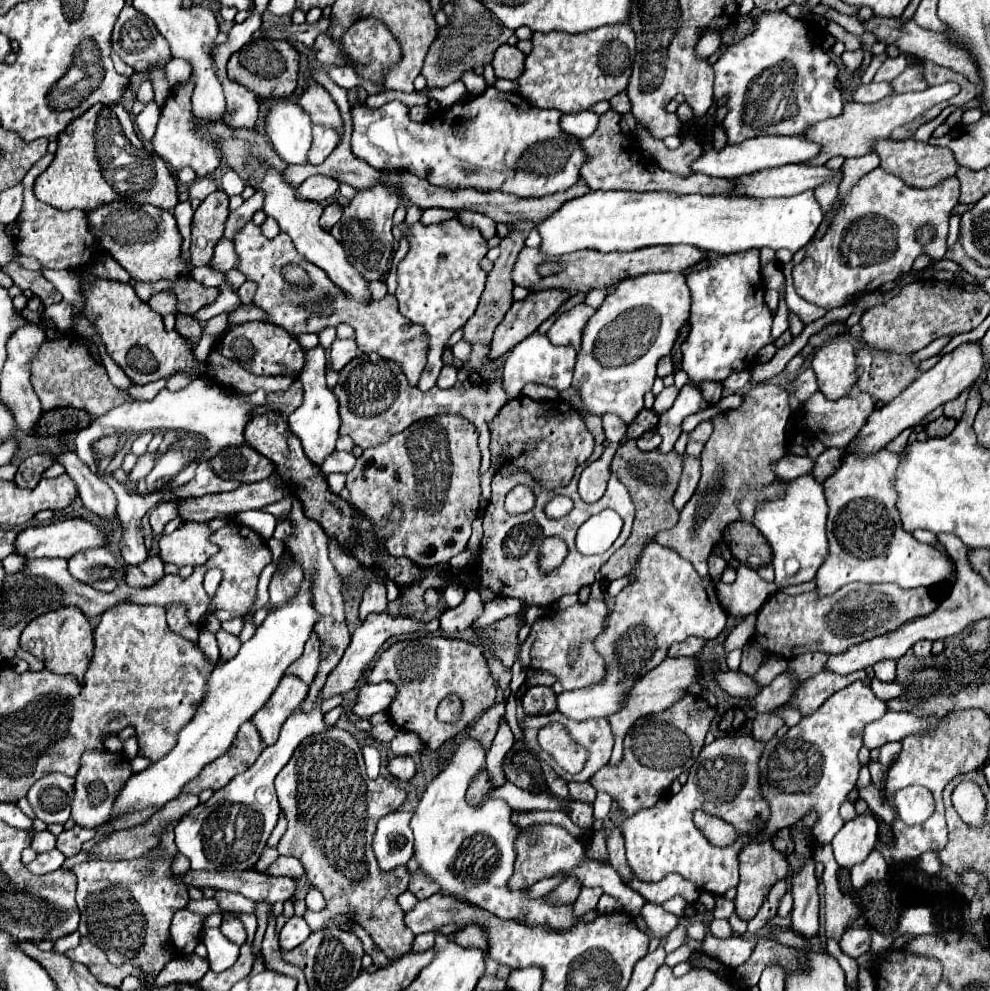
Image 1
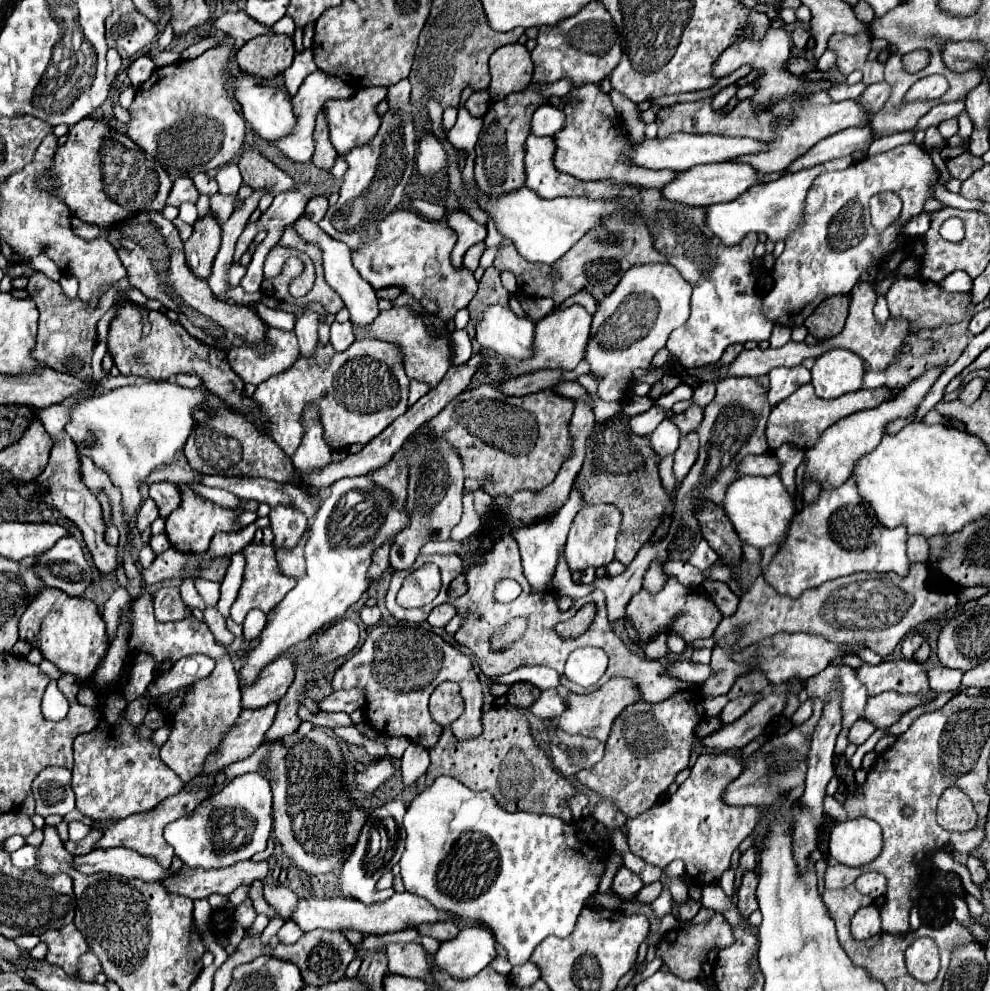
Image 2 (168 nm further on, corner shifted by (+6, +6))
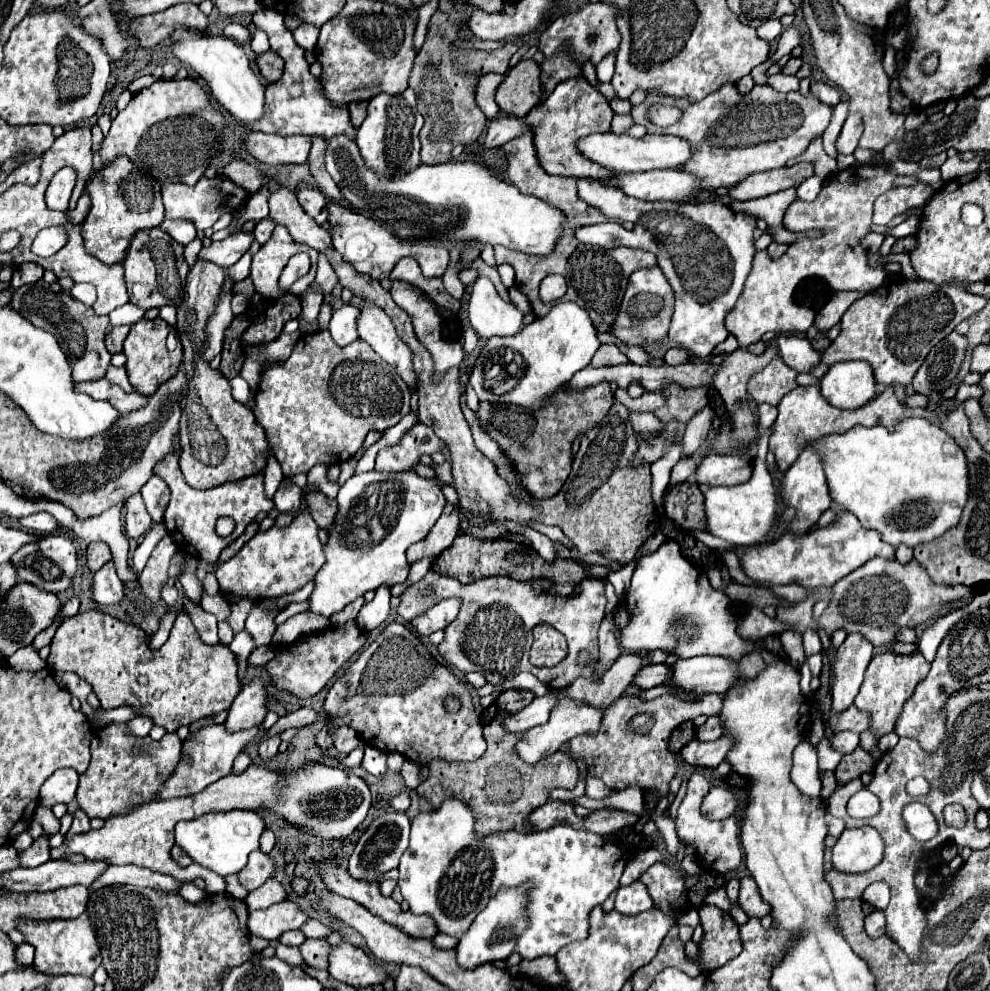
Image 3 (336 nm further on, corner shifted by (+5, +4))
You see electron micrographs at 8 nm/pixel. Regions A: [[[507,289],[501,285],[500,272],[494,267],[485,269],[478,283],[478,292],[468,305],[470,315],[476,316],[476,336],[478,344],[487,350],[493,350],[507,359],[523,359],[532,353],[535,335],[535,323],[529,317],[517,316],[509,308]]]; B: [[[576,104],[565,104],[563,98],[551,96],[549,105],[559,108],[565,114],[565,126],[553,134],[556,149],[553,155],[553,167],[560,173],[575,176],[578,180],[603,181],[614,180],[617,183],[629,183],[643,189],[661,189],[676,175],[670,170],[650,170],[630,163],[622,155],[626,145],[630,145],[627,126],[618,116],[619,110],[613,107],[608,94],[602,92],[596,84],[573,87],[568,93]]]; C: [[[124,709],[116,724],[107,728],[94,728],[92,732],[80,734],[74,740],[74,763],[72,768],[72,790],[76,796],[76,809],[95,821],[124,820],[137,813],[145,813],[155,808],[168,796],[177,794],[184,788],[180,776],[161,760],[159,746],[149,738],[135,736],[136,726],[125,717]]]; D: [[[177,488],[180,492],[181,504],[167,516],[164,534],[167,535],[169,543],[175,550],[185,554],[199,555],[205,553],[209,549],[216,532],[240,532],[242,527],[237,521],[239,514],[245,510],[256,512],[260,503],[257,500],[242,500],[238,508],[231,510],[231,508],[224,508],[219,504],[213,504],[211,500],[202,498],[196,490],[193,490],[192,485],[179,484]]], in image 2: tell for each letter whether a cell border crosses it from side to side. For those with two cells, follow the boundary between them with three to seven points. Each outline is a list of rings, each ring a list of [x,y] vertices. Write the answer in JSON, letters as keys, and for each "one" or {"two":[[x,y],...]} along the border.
{"A":{"two":[[507,305],[499,303],[490,304],[481,313],[477,322]]},"B":"one","C":"one","D":"one"}

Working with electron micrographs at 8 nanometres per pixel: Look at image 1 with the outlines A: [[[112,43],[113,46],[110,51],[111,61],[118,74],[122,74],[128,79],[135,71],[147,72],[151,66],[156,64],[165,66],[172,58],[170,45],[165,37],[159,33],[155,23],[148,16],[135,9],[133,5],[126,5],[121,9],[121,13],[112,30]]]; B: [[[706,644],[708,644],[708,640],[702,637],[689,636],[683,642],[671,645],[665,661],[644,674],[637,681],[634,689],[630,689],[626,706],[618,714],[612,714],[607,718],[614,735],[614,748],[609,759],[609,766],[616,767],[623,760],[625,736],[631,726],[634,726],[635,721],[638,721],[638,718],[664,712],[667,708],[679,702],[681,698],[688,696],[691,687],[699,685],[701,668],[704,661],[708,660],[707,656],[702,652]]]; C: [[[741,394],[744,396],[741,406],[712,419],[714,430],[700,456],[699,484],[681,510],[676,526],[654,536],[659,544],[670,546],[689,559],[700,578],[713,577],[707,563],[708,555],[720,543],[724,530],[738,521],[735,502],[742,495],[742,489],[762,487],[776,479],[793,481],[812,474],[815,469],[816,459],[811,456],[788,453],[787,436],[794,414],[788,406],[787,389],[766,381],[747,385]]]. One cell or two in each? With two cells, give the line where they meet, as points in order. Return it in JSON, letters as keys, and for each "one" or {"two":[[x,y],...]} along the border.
{"A":{"two":[[111,49],[124,61],[136,70]]},"B":{"two":[[702,652],[694,655],[668,657]]},"C":{"two":[[787,453],[773,465],[774,474],[777,478]]}}

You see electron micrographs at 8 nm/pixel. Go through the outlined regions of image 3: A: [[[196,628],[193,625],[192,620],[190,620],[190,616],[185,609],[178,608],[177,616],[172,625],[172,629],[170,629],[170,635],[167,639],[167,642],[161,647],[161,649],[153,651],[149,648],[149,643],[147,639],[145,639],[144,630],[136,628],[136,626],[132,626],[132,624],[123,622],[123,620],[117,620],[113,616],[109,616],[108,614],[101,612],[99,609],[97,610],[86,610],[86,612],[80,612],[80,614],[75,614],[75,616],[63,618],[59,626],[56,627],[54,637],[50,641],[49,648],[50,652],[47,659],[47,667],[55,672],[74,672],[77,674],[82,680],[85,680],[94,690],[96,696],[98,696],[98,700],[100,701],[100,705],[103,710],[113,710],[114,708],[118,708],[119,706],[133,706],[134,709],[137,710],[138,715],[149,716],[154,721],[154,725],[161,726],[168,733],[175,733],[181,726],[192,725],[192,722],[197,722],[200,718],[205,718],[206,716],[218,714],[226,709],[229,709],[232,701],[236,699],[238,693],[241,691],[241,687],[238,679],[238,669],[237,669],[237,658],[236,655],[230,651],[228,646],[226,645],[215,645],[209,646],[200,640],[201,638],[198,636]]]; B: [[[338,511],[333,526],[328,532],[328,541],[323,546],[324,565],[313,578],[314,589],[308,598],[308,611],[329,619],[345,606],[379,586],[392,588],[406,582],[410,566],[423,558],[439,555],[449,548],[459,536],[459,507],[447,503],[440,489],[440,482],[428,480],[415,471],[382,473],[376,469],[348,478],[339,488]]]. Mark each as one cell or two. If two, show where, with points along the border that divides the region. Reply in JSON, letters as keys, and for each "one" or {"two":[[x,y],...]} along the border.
{"A":"one","B":{"two":[[447,503],[429,531],[406,550],[405,555],[410,565]]}}

